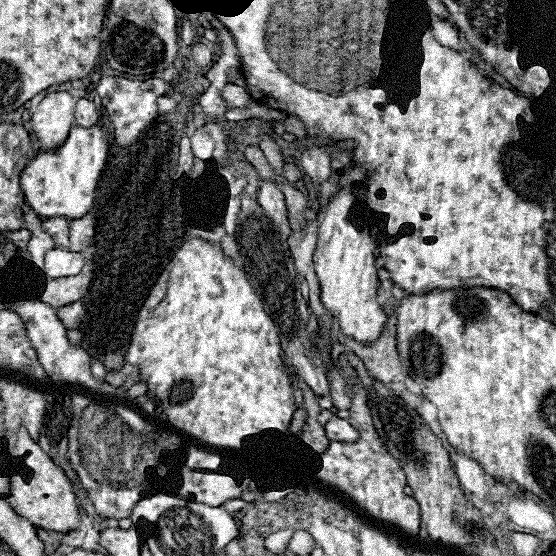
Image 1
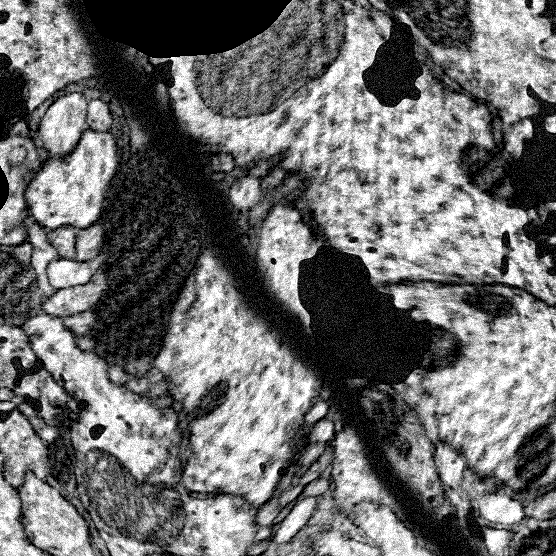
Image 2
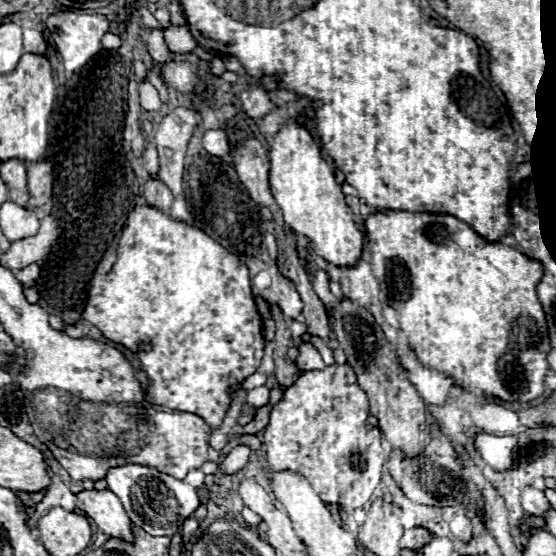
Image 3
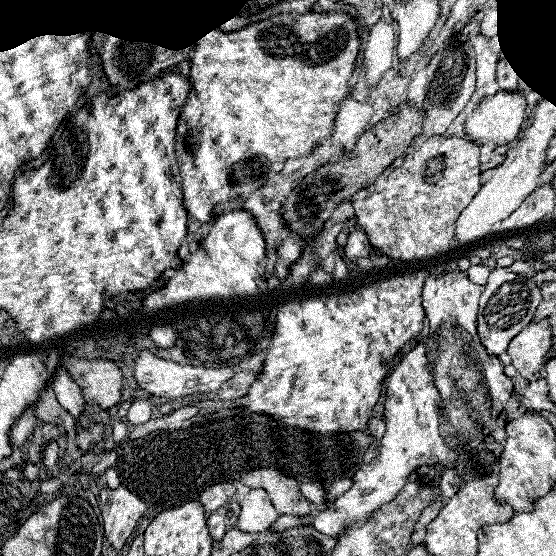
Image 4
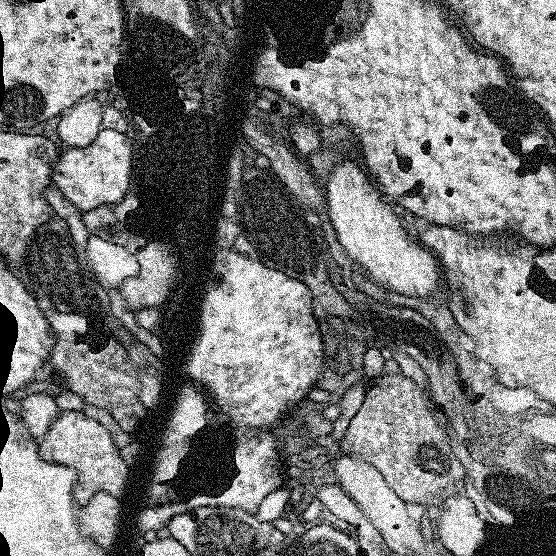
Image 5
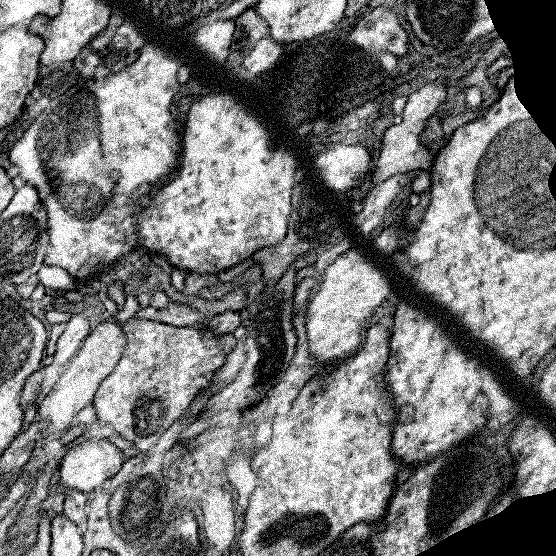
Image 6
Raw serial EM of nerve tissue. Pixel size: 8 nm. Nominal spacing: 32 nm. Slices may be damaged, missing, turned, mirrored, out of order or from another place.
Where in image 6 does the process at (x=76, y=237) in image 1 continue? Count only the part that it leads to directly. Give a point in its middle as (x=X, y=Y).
(x=265, y=57)

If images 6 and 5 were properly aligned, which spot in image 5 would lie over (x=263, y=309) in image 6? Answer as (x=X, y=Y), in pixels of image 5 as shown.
(x=371, y=326)

